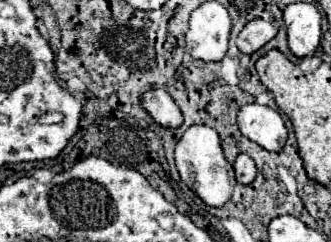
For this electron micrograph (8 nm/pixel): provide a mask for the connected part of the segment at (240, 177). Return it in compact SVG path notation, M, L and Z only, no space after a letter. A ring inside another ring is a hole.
M240 153L240 155L236 157L236 161L234 161L234 171L236 171L236 181L238 181L238 183L244 183L244 185L252 183L254 177L256 177L256 173L258 173L256 163L254 163L246 153Z

